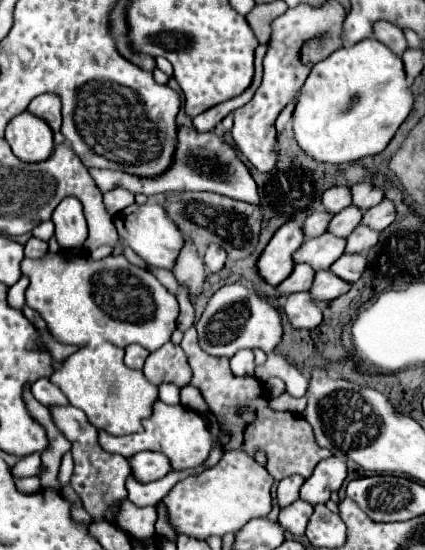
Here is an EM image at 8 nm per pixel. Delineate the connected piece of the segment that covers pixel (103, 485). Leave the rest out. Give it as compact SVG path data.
M50 406L50 416L56 428L72 442L72 456L74 456L74 474L72 474L72 488L82 498L84 508L90 512L92 520L114 520L112 506L126 498L124 480L130 474L130 464L124 456L108 454L98 446L98 430L86 420L84 412L74 406Z

